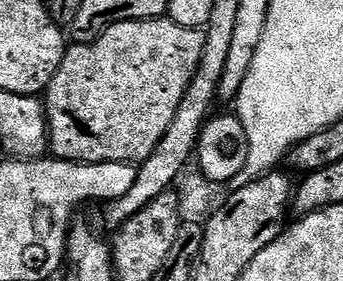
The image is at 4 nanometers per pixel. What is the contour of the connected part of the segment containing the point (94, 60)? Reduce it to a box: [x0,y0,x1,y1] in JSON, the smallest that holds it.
[43,18,205,166]

